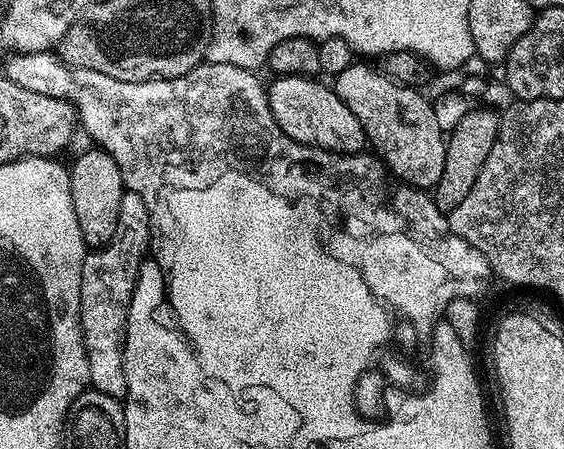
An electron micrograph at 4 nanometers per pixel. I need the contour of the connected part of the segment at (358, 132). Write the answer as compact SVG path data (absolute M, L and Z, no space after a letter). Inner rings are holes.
M277 77L267 85L267 112L273 121L291 139L300 145L313 145L317 149L326 149L332 153L359 153L366 148L367 142L363 127L355 115L339 99L328 84L320 85L320 80L311 77Z

